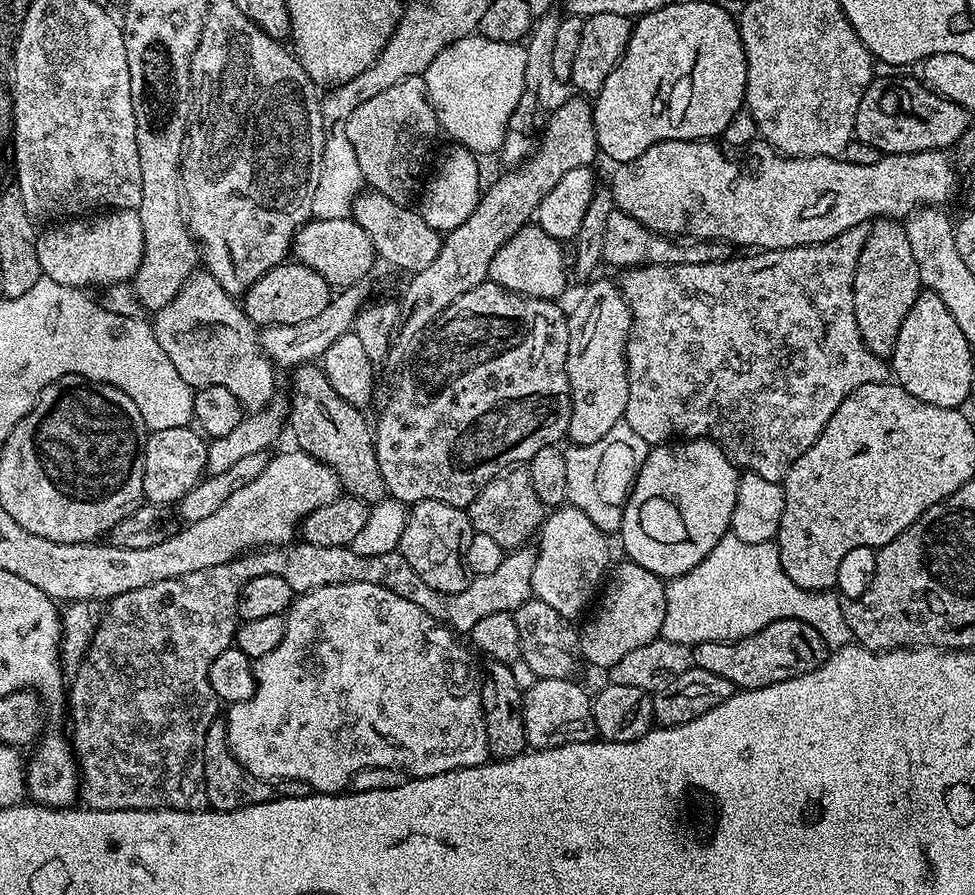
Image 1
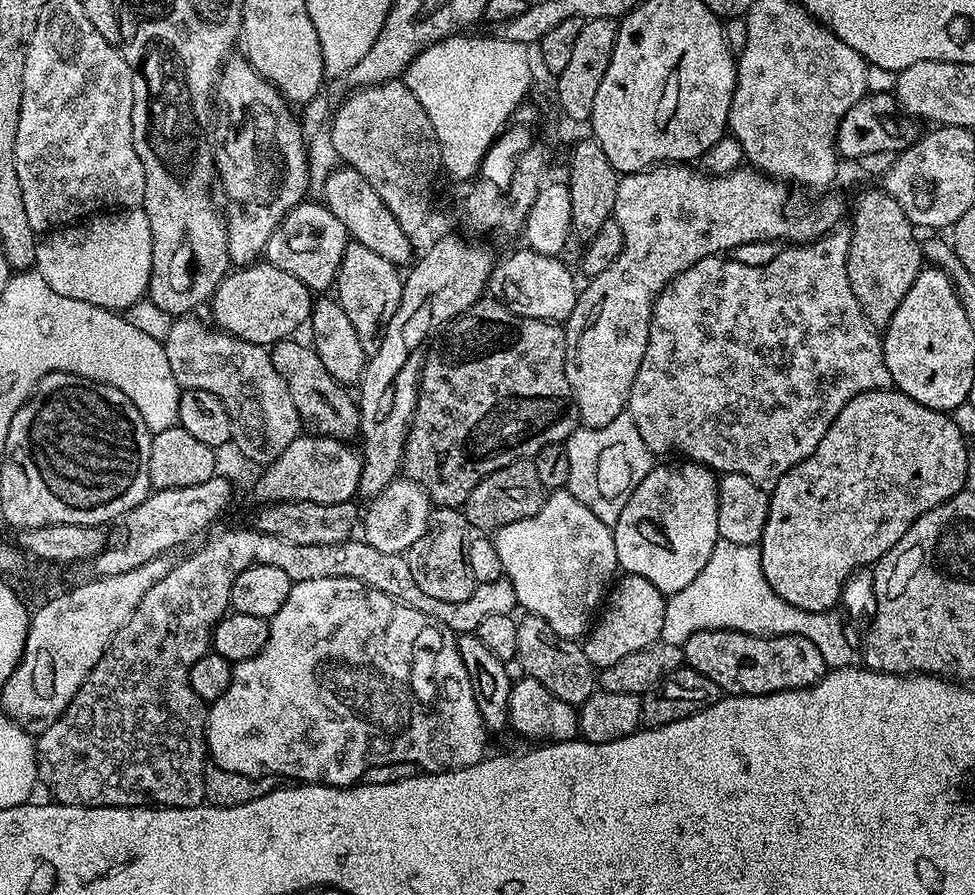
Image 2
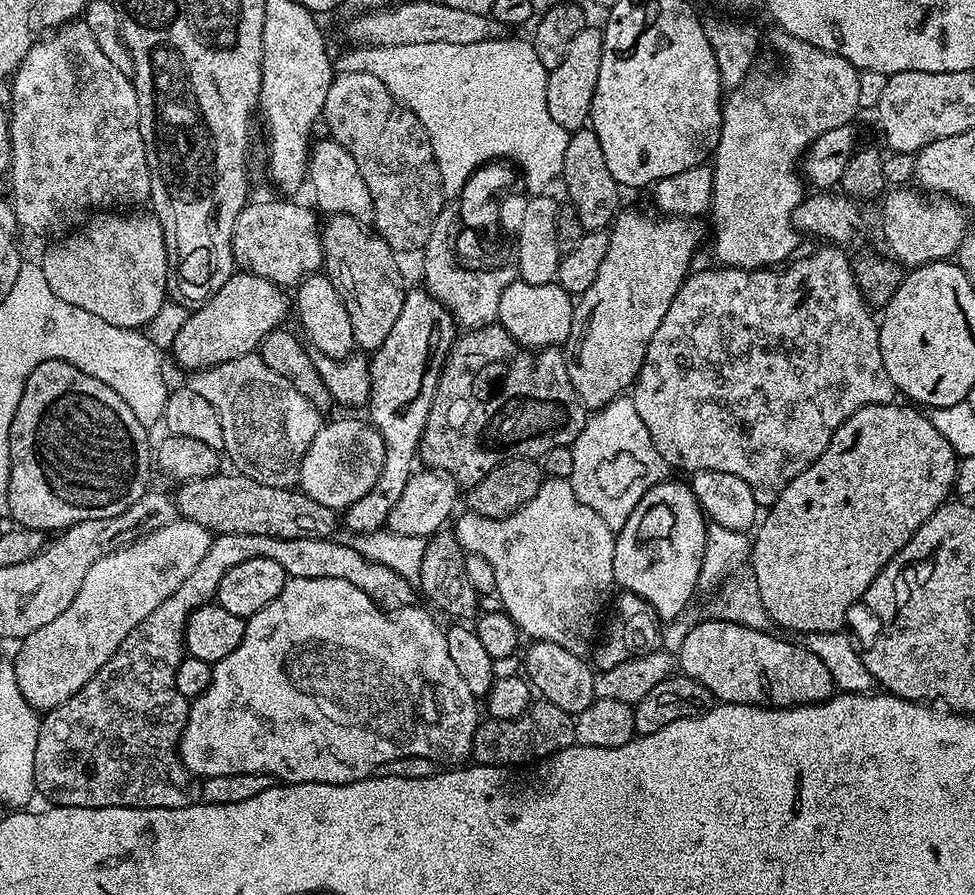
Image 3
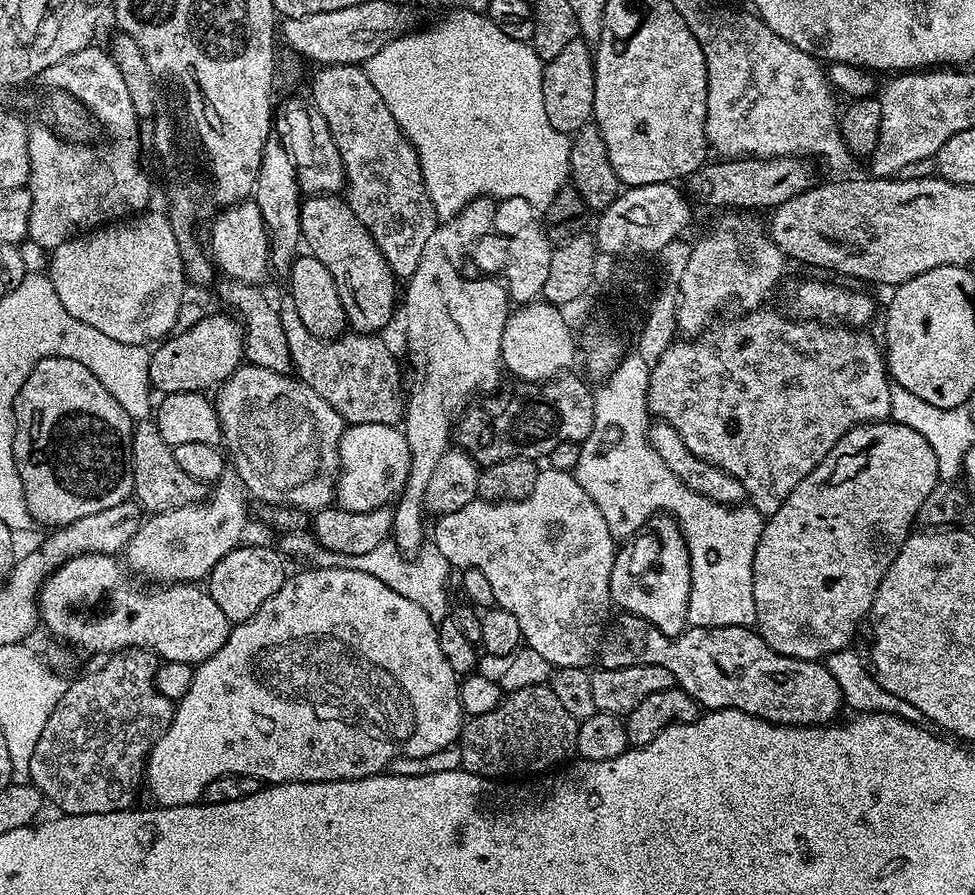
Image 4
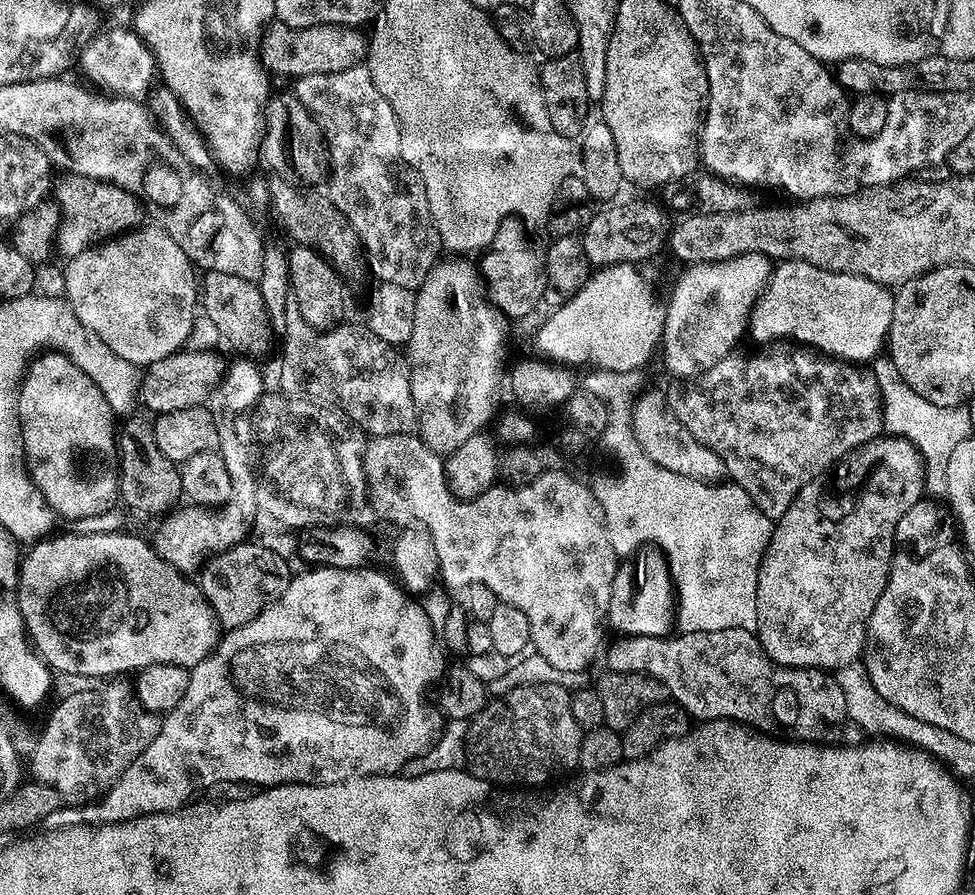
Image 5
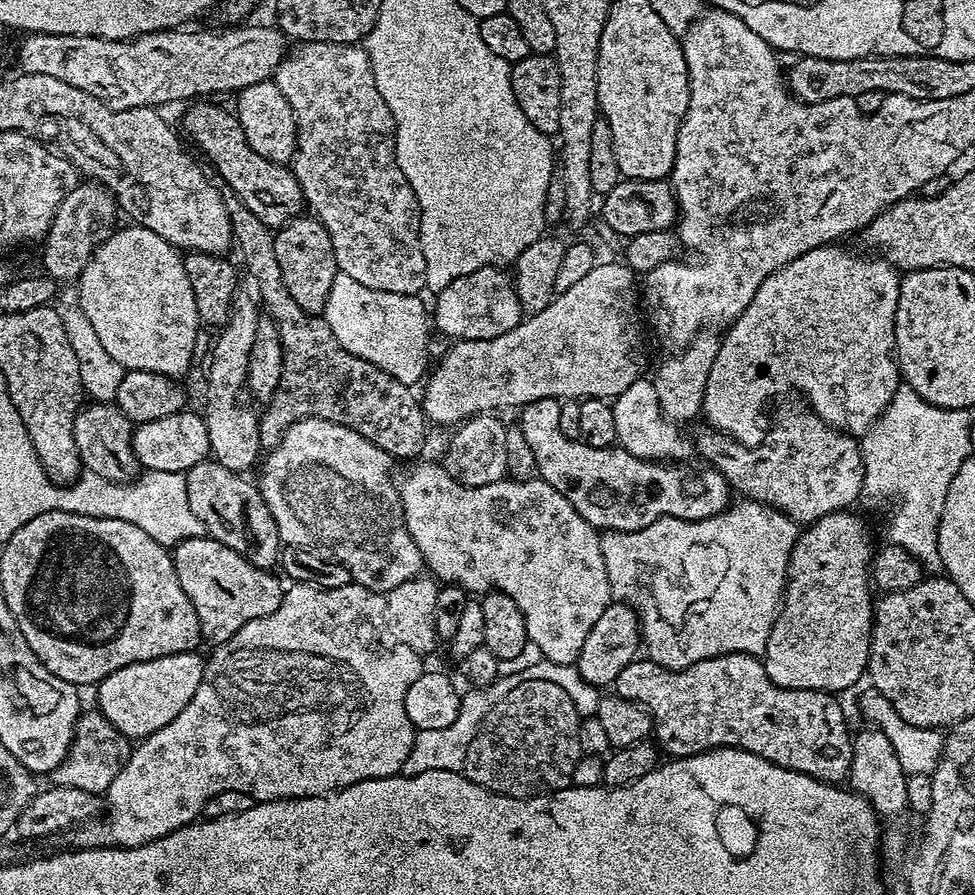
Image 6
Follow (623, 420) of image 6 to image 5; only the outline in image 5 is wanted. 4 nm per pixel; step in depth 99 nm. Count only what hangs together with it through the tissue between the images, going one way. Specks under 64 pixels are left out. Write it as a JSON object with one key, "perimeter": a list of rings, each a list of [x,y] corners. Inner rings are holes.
{"perimeter":[[[641,391],[636,398],[636,405],[632,407],[632,429],[638,446],[662,470],[670,470],[670,474],[682,474],[686,478],[694,478],[703,484],[717,485],[725,479],[726,473],[722,458],[714,454],[702,442],[698,442],[682,426],[682,422],[676,417],[675,411],[664,401],[660,392]]]}

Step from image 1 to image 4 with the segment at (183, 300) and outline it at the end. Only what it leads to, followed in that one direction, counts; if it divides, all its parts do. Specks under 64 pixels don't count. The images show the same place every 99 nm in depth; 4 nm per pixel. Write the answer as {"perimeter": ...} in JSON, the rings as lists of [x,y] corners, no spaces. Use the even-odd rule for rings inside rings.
{"perimeter":[[[247,362],[241,363],[235,374],[219,385],[216,394],[217,396],[214,396],[214,403],[216,413],[220,419],[223,447],[230,457],[231,467],[232,464],[236,467],[237,474],[235,473],[235,475],[238,477],[239,483],[243,484],[251,495],[253,492],[258,499],[265,500],[266,503],[272,504],[271,506],[300,508],[306,514],[315,514],[321,508],[329,507],[333,503],[336,490],[336,477],[340,471],[340,439],[344,433],[346,422],[340,417],[338,410],[334,410],[334,406],[330,406],[330,402],[326,402],[326,398],[318,398],[318,394],[314,394],[314,390],[310,390],[310,386],[303,384],[299,378],[293,378],[291,375],[283,372],[266,370],[262,366],[254,366]]]}

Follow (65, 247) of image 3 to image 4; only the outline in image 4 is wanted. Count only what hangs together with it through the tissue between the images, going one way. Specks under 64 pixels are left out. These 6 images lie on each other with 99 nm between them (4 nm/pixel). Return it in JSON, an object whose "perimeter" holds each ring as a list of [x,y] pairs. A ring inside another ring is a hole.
{"perimeter":[[[145,210],[131,218],[105,224],[83,236],[76,236],[62,246],[51,249],[52,261],[46,274],[58,294],[58,302],[66,306],[66,311],[78,322],[102,330],[114,342],[152,346],[163,341],[175,329],[180,305],[186,299],[186,277],[184,259],[180,257],[178,238],[172,229],[172,221],[160,212]]]}

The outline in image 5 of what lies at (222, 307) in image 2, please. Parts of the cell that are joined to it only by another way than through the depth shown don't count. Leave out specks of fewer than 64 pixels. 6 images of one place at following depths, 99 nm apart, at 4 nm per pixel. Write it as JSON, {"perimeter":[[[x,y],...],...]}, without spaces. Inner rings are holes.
{"perimeter":[[[188,351],[175,352],[147,365],[146,371],[141,375],[138,400],[141,405],[145,404],[152,414],[203,405],[216,385],[220,383],[221,377],[224,376],[226,360],[216,352]]]}

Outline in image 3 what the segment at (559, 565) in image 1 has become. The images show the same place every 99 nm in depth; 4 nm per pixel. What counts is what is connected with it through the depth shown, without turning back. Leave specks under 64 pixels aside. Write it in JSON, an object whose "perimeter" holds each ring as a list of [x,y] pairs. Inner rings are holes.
{"perimeter":[[[545,479],[538,494],[534,494],[530,502],[526,502],[506,518],[486,518],[482,514],[469,511],[465,511],[463,515],[457,515],[454,520],[458,542],[465,553],[481,555],[490,562],[497,583],[495,595],[500,596],[504,603],[501,604],[503,611],[518,625],[521,633],[525,637],[532,636],[528,638],[533,641],[552,642],[562,646],[562,650],[584,656],[593,647],[602,624],[600,615],[603,614],[604,607],[609,607],[614,596],[612,588],[616,584],[616,538],[610,526],[606,526],[606,522],[602,522],[602,518],[598,518],[598,514],[594,514],[594,510],[590,510],[590,506],[586,506],[586,502],[578,498],[578,494],[574,494],[572,481]]]}

